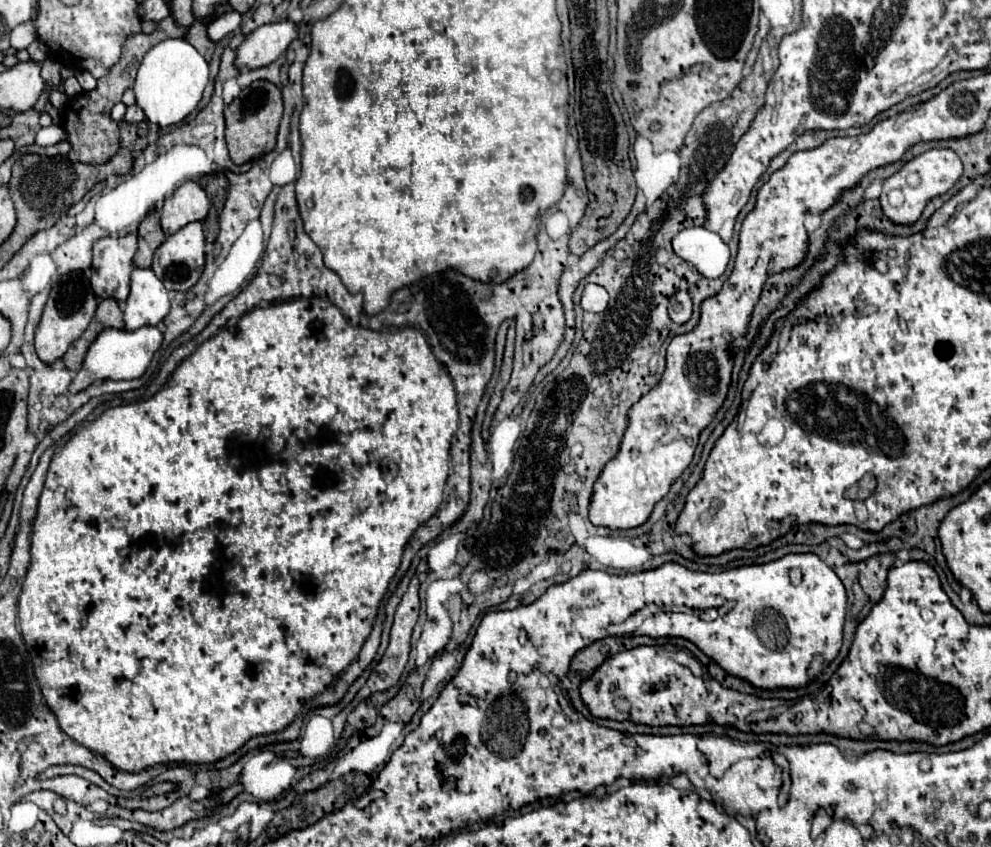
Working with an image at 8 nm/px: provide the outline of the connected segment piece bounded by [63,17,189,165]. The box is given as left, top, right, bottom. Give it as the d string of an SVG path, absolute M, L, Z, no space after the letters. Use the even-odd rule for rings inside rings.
M167 17L167 19L157 23L155 33L151 33L151 35L139 33L139 35L129 37L125 41L121 61L117 65L113 65L113 69L109 69L109 73L97 81L97 87L89 93L81 93L81 95L69 99L69 103L63 109L63 115L65 115L63 129L69 135L67 141L73 145L73 149L69 153L71 161L89 163L89 165L103 165L105 161L109 161L109 157L113 157L113 153L117 153L117 149L119 149L119 125L111 119L111 107L121 101L121 95L125 89L133 87L133 81L137 77L137 69L139 69L145 53L153 45L157 45L169 37L183 39L187 35L187 31L189 31L189 27L181 27L173 21L173 17Z

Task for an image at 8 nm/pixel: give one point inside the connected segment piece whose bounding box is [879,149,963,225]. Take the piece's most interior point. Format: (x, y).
(934, 172)

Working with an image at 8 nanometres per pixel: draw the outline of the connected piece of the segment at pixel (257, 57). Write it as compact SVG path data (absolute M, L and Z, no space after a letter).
M289 19L261 25L251 35L247 35L237 49L237 65L249 69L271 65L279 55L287 51L291 41L299 37L299 31L299 23Z

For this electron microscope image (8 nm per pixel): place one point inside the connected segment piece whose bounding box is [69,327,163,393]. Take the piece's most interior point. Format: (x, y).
(115, 354)

